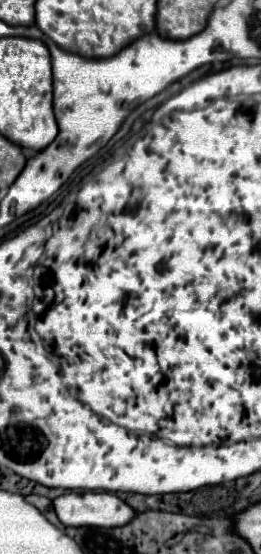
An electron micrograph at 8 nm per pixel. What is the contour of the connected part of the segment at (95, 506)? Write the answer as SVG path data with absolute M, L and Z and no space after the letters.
M70 492L54 500L54 510L64 526L116 528L136 516L124 500L108 492Z

